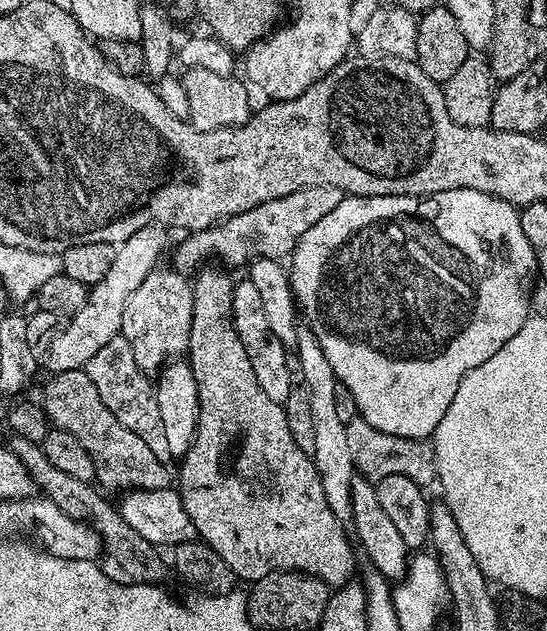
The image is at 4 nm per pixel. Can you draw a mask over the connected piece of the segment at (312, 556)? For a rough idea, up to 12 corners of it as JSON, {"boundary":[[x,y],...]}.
{"boundary":[[193,279],[195,440],[177,490],[236,580],[334,589],[355,551],[284,404],[235,283]]}

